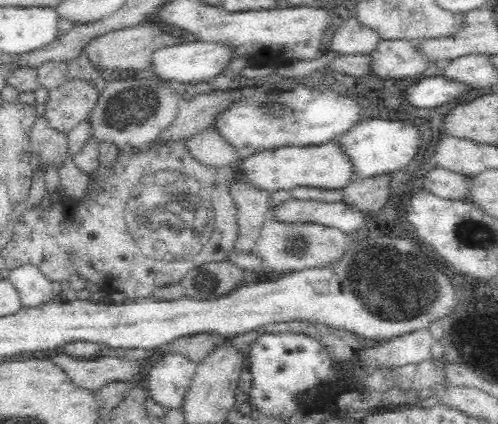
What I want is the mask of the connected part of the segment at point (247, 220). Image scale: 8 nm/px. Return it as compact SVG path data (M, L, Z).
M232 178L230 194L234 197L235 208L238 208L239 226L239 237L233 250L240 254L252 253L257 248L256 240L267 220L272 192L261 191L250 183Z

